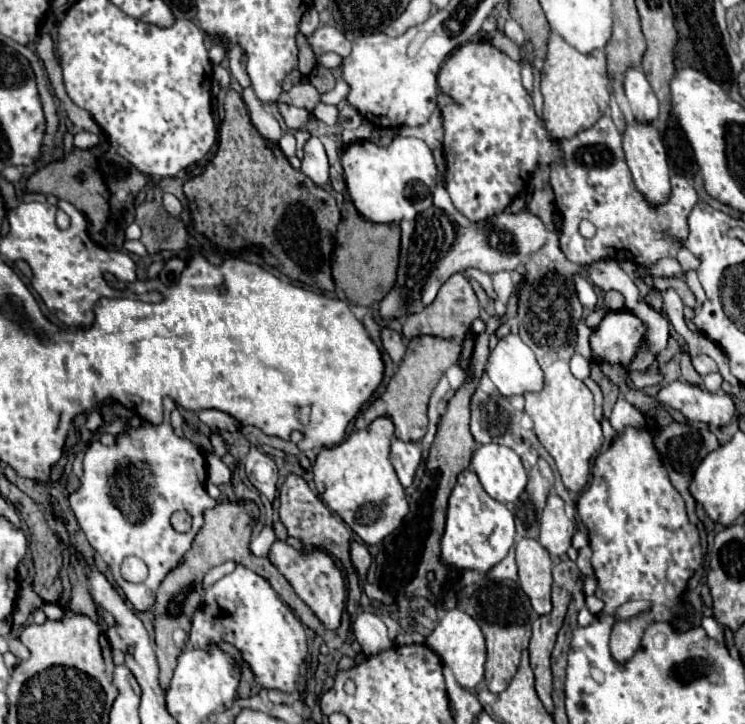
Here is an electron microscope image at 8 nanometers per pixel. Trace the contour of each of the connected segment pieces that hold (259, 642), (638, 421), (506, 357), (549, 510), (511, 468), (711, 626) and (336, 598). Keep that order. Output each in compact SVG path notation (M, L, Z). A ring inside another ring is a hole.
M238 565L230 575L222 577L205 590L203 604L191 619L190 645L194 649L210 651L222 641L234 645L248 661L258 691L296 691L300 665L308 653L304 625L292 613L292 609L286 603L282 603L282 599L270 587L270 583L254 571L246 569L244 565ZM216 605L218 613L211 616L210 606L215 609Z
M618 397L614 411L612 411L612 417L610 417L610 423L618 433L622 433L622 429L628 425L644 427L644 415L634 405L630 405L624 397Z
M506 335L498 341L488 357L486 373L504 397L540 391L544 383L532 349L518 335Z
M550 493L544 513L540 517L540 543L554 555L560 557L570 547L572 535L574 535L574 523L564 513L564 501Z
M480 445L472 455L470 467L478 475L484 491L500 503L516 501L526 487L526 471L522 461L506 445Z
M702 617L701 626L706 631L706 634L714 639L717 639L719 636L723 636L722 628L718 622L712 617Z
M278 541L270 547L268 559L290 581L296 595L314 611L314 615L324 623L326 629L340 627L340 617L346 601L346 585L344 585L344 575L340 567L334 563L334 559L328 553L322 553L322 549L314 549L306 553L290 547L284 541Z

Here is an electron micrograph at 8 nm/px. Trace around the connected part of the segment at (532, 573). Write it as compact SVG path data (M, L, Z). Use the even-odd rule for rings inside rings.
M520 539L516 543L518 581L538 615L552 611L552 559L536 539Z

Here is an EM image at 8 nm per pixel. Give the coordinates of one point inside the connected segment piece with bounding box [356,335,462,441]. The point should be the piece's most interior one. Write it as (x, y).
(405, 401)

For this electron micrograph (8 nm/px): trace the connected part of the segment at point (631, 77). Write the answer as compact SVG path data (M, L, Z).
M628 69L624 77L626 97L632 107L634 121L654 123L658 119L658 99L640 69Z

